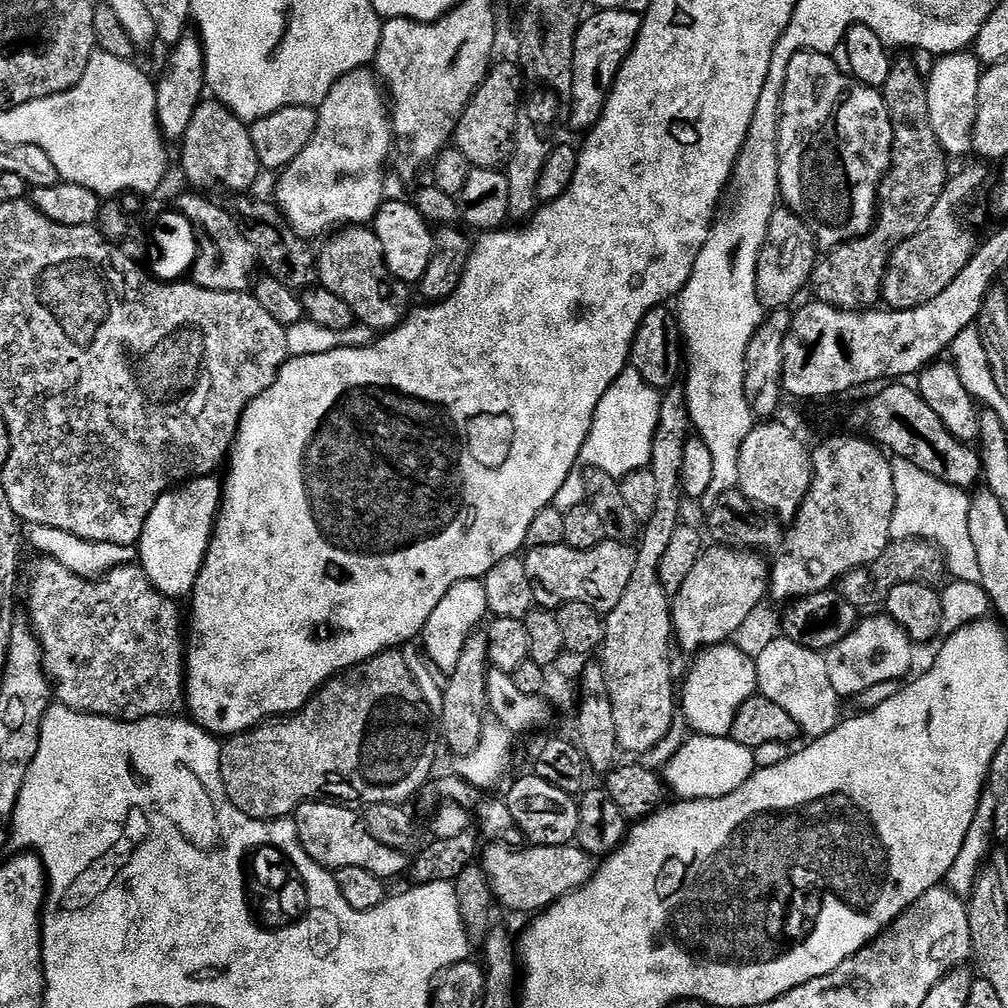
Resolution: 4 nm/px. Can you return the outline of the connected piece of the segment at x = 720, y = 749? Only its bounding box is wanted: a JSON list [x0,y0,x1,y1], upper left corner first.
[664,735,755,800]

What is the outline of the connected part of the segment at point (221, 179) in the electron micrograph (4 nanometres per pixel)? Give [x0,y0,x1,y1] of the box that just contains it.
[180,98,262,194]

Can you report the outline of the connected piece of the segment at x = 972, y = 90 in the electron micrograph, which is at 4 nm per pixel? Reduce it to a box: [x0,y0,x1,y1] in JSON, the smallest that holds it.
[926,50,983,158]

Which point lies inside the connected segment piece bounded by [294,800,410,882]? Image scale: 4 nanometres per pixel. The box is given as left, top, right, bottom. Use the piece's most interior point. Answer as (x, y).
(335, 835)

